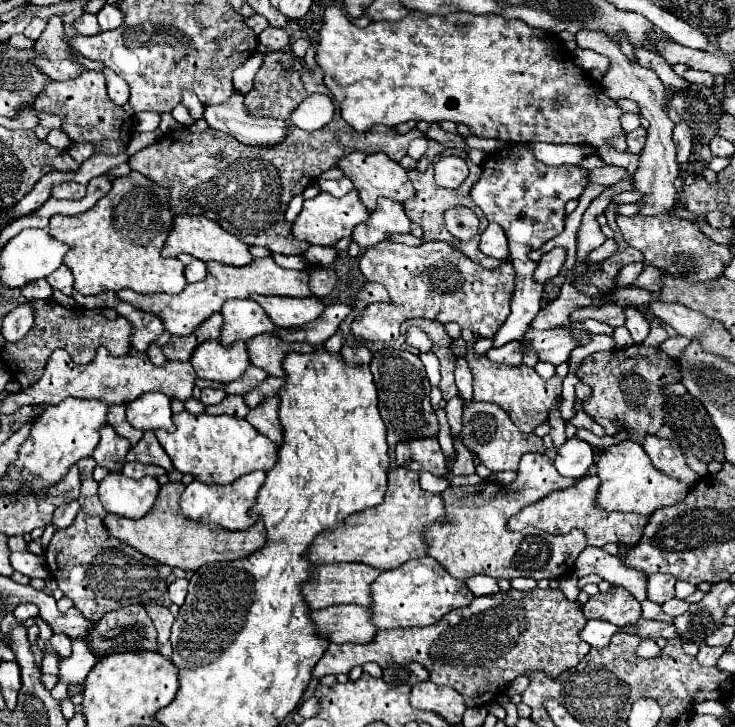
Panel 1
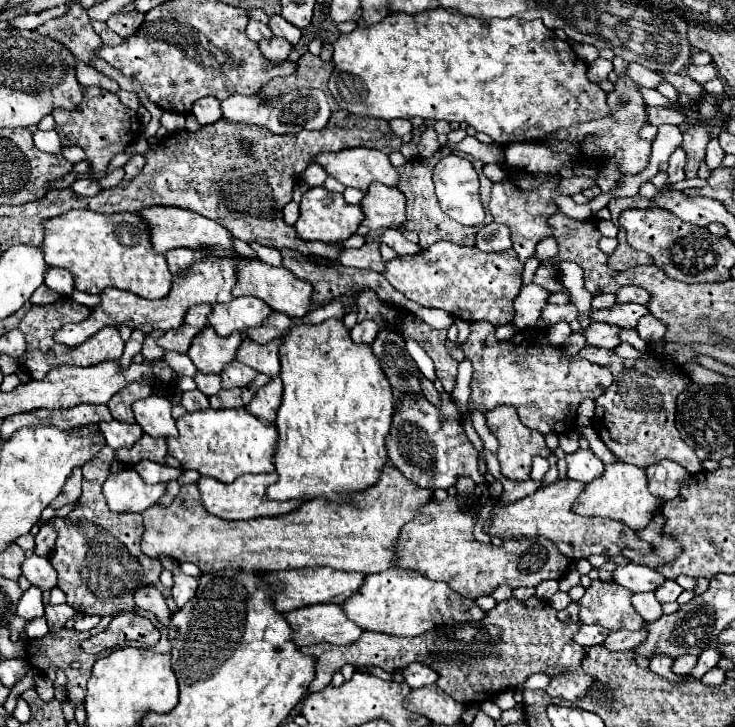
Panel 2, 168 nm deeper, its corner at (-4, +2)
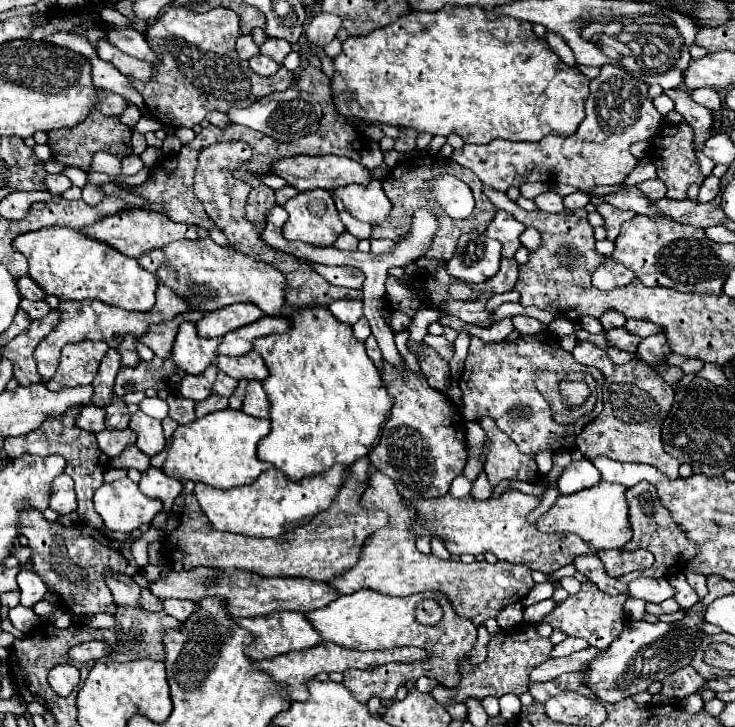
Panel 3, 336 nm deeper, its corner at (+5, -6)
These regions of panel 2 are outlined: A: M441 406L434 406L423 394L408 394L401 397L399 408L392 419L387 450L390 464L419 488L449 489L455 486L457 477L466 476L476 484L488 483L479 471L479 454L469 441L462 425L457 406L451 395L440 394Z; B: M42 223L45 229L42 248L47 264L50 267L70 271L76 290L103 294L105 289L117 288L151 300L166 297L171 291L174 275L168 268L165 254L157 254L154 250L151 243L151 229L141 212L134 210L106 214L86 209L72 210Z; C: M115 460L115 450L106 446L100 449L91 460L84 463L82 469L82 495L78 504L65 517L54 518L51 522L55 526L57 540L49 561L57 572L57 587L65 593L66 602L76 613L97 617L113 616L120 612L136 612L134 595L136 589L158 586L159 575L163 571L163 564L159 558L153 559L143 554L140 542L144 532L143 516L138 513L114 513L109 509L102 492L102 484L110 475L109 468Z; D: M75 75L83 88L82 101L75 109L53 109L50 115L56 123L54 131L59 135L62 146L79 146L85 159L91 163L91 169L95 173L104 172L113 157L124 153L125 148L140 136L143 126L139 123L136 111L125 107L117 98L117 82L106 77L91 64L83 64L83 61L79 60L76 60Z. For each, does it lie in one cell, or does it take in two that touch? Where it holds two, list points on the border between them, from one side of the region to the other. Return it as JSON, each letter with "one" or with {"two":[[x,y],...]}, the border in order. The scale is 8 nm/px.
{"A":"one","B":"one","C":"one","D":{"two":[[83,88],[88,85],[95,85],[107,88],[115,93]]}}

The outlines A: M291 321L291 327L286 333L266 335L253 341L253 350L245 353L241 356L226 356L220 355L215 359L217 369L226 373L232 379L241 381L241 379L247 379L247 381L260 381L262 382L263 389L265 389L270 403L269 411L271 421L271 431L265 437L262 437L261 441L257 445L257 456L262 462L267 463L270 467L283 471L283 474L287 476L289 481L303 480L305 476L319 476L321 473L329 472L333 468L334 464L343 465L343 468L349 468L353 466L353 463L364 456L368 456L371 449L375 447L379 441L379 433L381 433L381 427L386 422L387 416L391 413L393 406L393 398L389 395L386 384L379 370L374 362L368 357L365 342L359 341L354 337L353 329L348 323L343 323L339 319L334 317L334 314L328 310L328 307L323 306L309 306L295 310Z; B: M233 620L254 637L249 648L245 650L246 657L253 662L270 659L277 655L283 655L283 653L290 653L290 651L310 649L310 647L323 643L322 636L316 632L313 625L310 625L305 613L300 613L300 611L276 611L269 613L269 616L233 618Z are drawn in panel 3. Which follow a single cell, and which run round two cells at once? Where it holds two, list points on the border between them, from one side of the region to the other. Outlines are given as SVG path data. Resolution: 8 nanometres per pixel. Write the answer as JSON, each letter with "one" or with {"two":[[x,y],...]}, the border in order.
{"A":{"two":[[252,350],[259,354],[267,368],[268,374],[263,382]]},"B":"one"}

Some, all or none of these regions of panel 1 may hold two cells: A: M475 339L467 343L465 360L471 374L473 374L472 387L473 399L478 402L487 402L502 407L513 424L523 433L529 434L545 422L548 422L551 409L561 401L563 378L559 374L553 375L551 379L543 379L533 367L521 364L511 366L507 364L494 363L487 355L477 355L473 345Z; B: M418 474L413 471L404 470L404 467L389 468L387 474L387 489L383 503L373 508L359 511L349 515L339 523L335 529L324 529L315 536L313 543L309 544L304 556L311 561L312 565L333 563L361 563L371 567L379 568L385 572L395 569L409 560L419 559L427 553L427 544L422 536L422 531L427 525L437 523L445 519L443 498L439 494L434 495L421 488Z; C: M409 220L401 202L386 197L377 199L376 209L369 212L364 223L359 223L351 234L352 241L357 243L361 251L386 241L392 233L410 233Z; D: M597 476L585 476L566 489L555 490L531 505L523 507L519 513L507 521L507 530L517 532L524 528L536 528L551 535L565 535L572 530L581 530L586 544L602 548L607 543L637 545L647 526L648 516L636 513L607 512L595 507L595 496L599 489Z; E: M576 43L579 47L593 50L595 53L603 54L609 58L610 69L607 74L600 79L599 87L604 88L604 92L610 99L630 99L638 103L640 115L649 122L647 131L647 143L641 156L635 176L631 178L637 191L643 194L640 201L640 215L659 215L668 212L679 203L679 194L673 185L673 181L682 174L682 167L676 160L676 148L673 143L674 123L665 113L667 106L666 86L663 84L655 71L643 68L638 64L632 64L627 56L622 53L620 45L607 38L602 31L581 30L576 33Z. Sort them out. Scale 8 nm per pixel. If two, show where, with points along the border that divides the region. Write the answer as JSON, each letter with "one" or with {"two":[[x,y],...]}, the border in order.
{"A":"one","B":"one","C":"one","D":"one","E":"one"}

